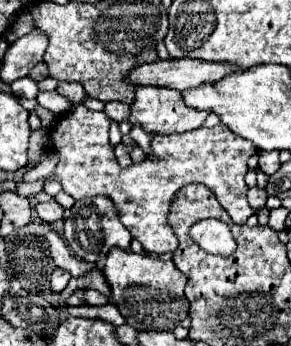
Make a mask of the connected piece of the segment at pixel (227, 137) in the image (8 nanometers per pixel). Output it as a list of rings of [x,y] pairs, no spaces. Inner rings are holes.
[[[76,106],[70,112],[62,114],[56,124],[50,128],[52,154],[60,156],[60,162],[52,170],[50,176],[40,178],[36,182],[20,180],[16,184],[18,196],[30,196],[44,190],[48,180],[58,180],[66,194],[74,200],[84,196],[106,194],[116,204],[120,204],[120,220],[130,230],[132,238],[136,238],[148,252],[174,252],[178,248],[178,238],[166,222],[168,206],[172,196],[180,190],[180,186],[200,182],[216,192],[218,202],[230,214],[236,224],[246,224],[252,216],[252,206],[246,200],[248,186],[244,182],[244,174],[248,170],[248,158],[256,154],[256,146],[246,138],[240,138],[228,130],[228,126],[218,124],[214,128],[196,128],[184,134],[152,134],[150,154],[142,162],[134,162],[122,168],[114,156],[114,148],[108,140],[110,118],[104,112],[88,110],[86,106]]]

